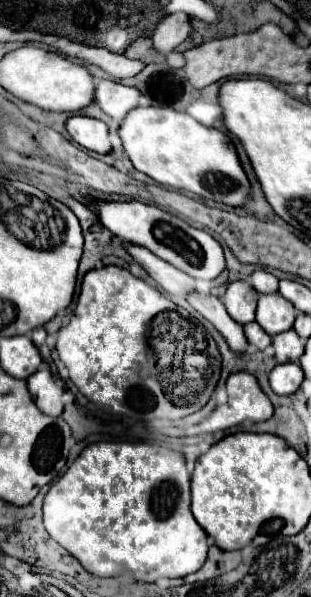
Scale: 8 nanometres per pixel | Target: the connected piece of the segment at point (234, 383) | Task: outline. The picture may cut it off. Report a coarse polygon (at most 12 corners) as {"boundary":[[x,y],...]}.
{"boundary":[[250,373],[228,377],[228,403],[190,435],[266,421],[272,403]]}

